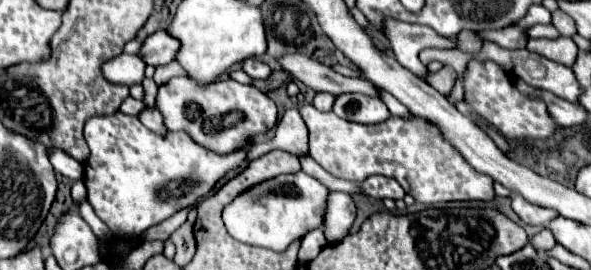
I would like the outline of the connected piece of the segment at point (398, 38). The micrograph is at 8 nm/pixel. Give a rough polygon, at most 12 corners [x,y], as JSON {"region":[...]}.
{"region":[[385,21],[395,59],[418,77],[419,51],[455,49],[457,37],[431,27]]}

